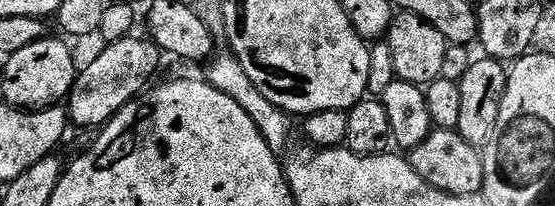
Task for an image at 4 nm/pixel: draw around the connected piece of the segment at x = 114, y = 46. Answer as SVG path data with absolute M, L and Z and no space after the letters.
M128 35L120 39L104 44L104 49L88 63L87 66L80 68L75 74L75 82L71 88L71 96L65 102L67 116L72 126L77 126L80 130L94 129L102 127L111 120L113 115L117 115L117 111L121 107L125 107L129 102L138 97L152 84L151 76L159 69L159 57L161 58L161 50L154 41L135 37L136 35Z

